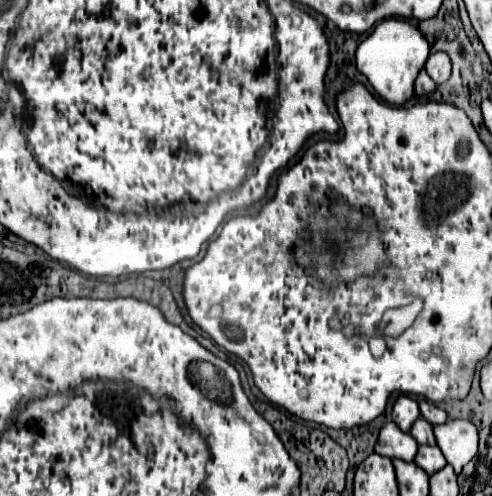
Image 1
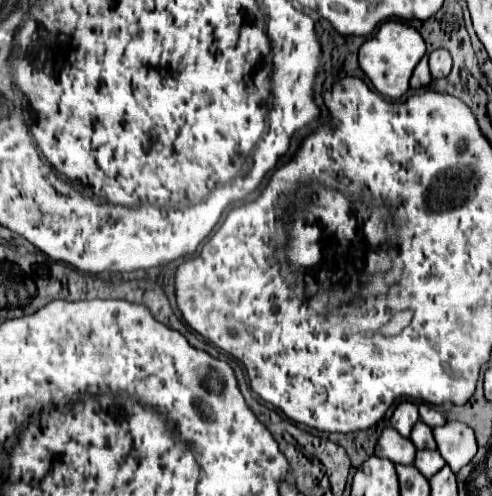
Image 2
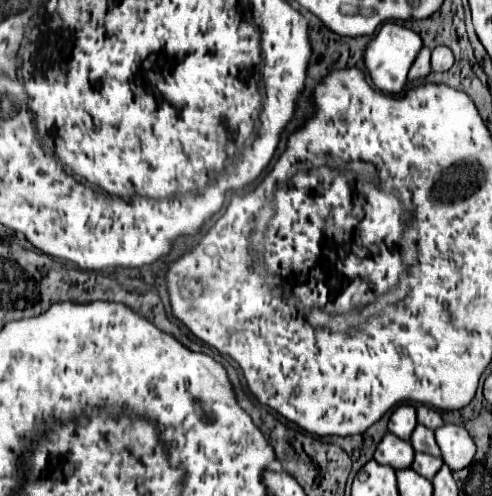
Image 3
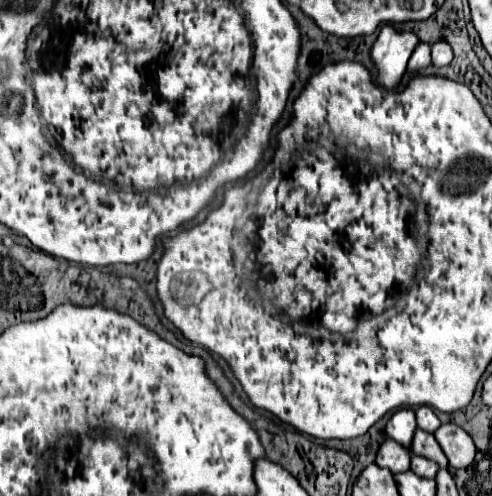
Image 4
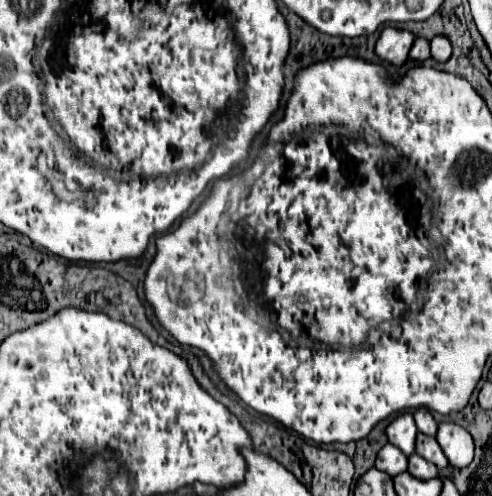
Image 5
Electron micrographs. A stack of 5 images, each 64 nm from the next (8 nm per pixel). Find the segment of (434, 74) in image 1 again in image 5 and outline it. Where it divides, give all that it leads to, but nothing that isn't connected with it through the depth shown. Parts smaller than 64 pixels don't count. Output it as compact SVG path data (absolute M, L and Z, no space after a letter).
M436 36L432 42L432 58L438 62L446 62L452 56L452 46L446 36Z

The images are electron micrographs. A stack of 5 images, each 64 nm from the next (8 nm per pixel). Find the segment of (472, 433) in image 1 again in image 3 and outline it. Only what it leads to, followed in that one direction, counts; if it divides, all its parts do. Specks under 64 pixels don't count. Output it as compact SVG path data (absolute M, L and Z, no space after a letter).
M444 424L436 430L436 442L442 452L444 464L450 466L450 470L462 470L466 468L474 454L476 454L476 444L468 430L458 424Z

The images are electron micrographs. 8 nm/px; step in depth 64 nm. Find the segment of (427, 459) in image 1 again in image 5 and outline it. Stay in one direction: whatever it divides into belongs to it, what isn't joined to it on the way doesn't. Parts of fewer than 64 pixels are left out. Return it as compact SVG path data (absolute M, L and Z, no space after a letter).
M412 454L412 456L408 458L408 472L410 472L412 476L420 478L420 480L428 480L428 478L436 478L436 476L438 476L436 464L424 460L424 458L418 456L418 454Z

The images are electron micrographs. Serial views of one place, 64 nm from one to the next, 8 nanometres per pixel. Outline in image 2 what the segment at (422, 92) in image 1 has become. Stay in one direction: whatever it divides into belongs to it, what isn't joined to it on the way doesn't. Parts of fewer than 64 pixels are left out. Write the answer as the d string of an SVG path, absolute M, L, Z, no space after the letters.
M424 56L424 60L420 60L420 64L414 68L410 86L412 86L412 90L422 90L430 82L432 82L432 76L430 76L430 70L428 70L428 56Z

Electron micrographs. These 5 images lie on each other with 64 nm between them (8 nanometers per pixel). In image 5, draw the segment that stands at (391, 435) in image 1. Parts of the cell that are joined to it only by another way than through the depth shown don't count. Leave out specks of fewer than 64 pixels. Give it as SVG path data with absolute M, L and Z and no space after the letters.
M386 444L376 458L376 468L388 472L390 476L396 476L400 472L404 472L408 468L408 458L404 456L404 452L400 448L396 448L394 444Z

